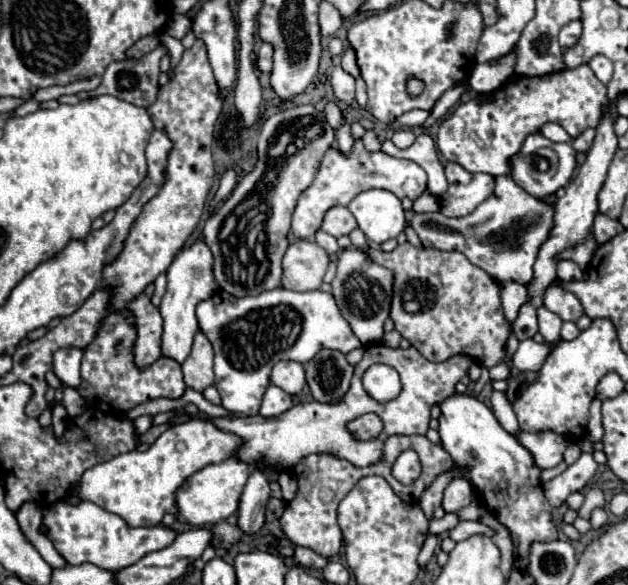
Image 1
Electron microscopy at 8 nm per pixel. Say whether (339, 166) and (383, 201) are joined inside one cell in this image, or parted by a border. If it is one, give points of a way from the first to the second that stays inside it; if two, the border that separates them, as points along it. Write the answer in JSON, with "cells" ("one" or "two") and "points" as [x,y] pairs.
{"cells":"two","points":[[347,207],[357,194],[372,189],[388,190],[401,199]]}

